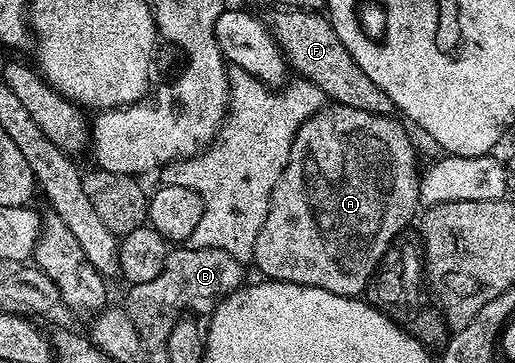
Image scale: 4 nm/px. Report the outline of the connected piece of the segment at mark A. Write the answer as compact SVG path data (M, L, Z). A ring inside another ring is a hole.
M336 103L326 104L313 117L307 118L299 127L295 139L291 143L291 155L287 167L283 167L283 175L275 183L269 200L267 219L263 219L263 227L253 244L252 264L257 264L257 269L262 278L271 281L286 281L319 287L323 291L331 291L335 295L344 297L361 297L366 292L367 286L377 265L383 259L387 247L400 233L406 232L409 220L414 217L419 209L417 199L417 183L419 168L417 169L417 153L409 142L409 133L396 121L396 116L371 111L359 111L359 107L347 107Z

